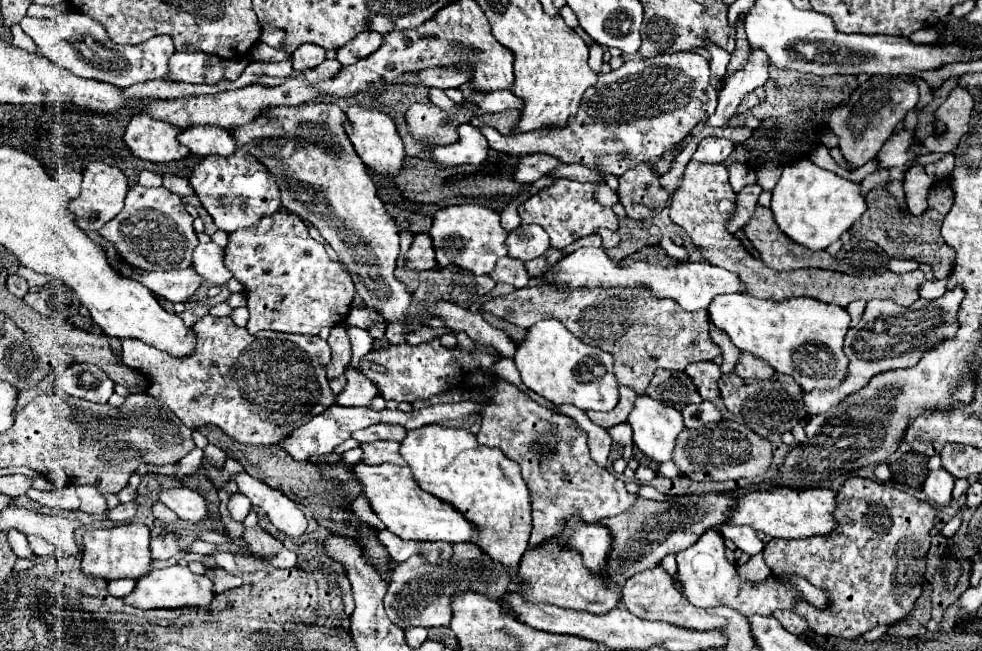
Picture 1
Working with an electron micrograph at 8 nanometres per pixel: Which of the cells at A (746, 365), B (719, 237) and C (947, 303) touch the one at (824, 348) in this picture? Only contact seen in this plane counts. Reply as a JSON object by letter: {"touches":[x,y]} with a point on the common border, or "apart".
{"A":{"touches":[760,359]},"B":{"touches":[796,296]},"C":{"touches":[847,369]}}

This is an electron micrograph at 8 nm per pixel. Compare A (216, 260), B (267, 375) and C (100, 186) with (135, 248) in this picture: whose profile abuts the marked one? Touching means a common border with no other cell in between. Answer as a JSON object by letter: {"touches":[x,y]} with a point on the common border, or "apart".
{"A":{"touches":[192,254]},"B":"apart","C":{"touches":[118,212]}}

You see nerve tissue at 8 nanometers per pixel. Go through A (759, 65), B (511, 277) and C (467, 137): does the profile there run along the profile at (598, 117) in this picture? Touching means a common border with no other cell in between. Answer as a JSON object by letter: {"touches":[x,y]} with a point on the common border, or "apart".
{"A":{"touches":[712,114]},"B":"apart","C":{"touches":[485,138]}}

